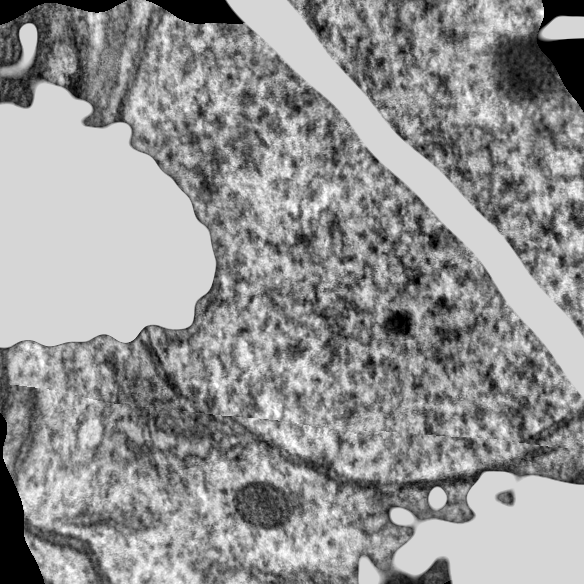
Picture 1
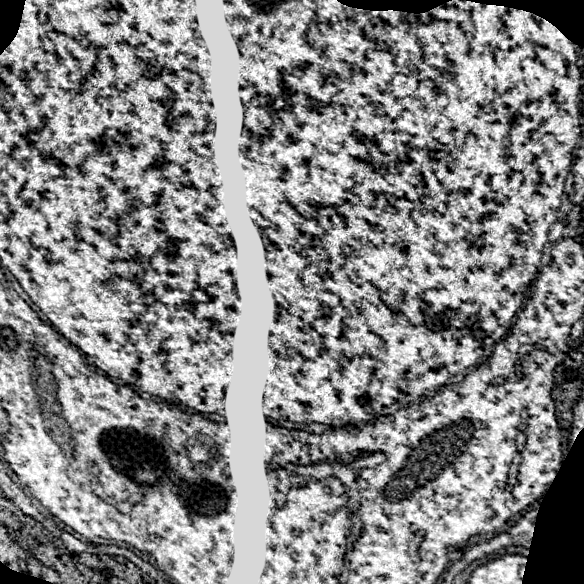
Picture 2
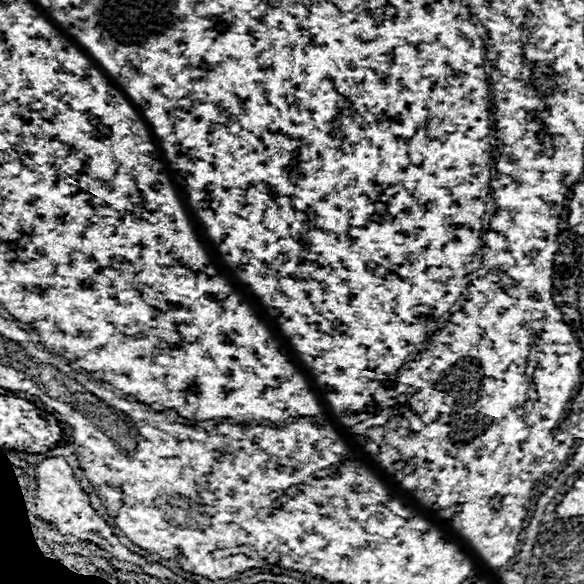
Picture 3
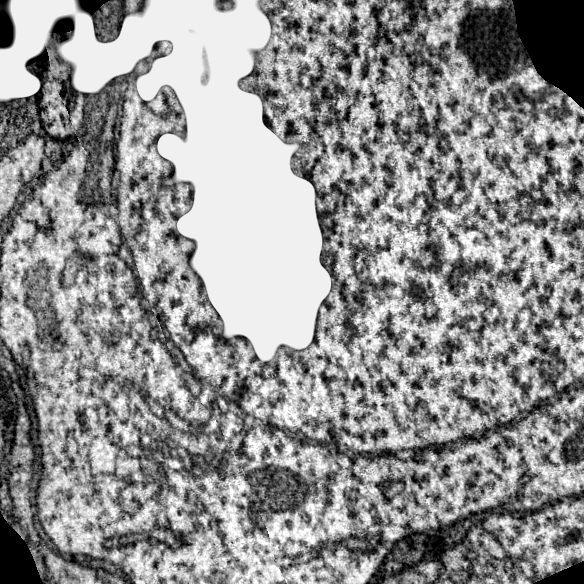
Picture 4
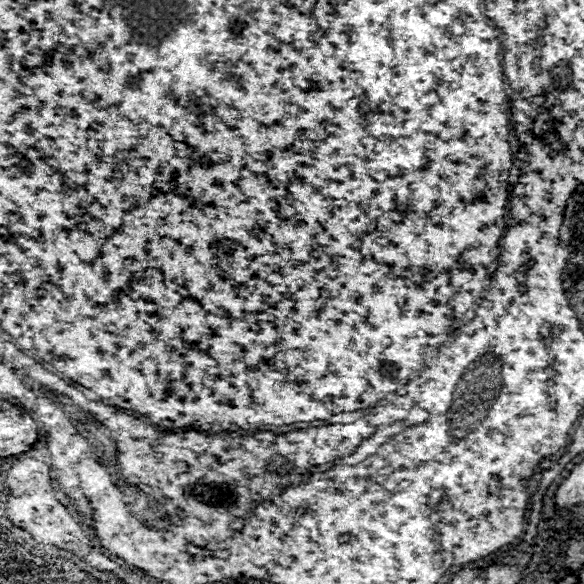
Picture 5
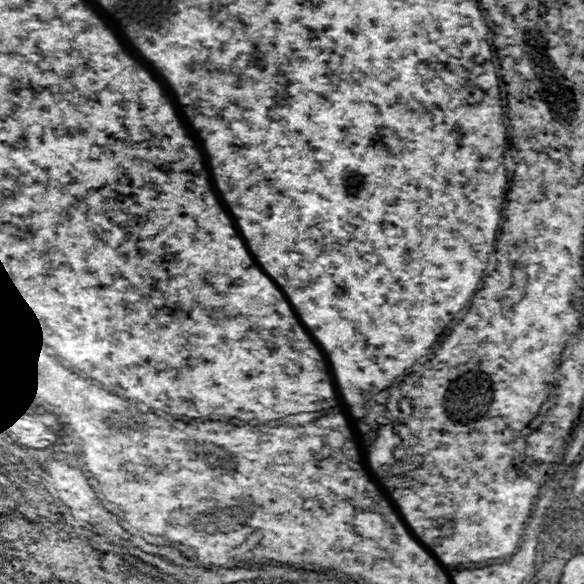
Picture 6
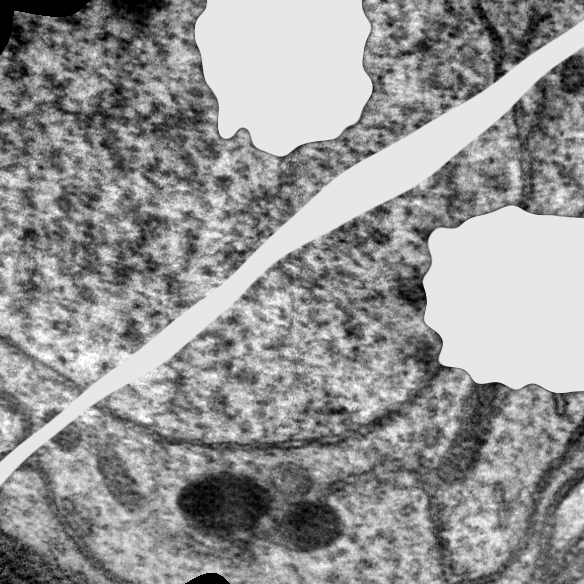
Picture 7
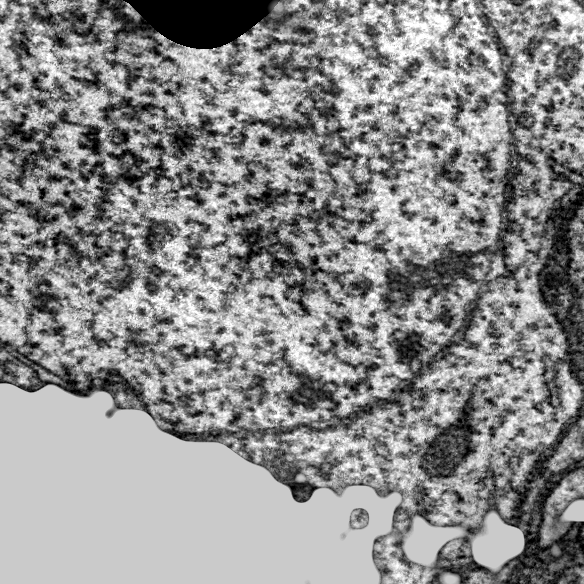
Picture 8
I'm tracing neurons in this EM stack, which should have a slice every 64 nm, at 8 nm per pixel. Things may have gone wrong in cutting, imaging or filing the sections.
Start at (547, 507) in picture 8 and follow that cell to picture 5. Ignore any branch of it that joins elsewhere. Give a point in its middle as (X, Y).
(582, 486)

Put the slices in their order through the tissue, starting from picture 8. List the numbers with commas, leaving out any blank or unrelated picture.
8, 7, 2, 5, 3, 4, 1, 6

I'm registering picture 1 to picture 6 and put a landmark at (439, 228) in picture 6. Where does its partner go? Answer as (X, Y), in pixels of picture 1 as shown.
(382, 420)

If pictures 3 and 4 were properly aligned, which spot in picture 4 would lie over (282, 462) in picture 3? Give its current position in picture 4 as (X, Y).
(117, 342)

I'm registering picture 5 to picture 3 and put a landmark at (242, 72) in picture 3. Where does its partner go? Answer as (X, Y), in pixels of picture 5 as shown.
(260, 72)

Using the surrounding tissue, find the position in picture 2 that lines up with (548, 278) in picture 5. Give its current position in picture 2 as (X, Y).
(549, 369)

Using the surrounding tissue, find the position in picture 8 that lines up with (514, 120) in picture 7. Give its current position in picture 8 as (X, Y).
(504, 107)

